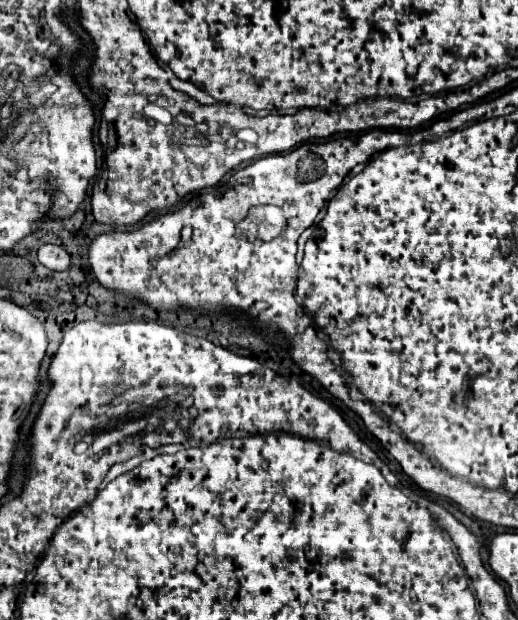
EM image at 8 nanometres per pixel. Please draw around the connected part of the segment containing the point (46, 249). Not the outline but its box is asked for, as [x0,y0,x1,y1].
[38,244,70,270]

